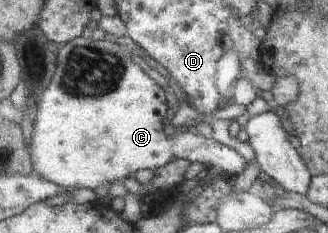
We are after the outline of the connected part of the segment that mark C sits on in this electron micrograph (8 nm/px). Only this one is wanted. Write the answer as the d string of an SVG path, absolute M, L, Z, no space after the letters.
M79 37L61 45L60 52L61 54L58 54L58 64L56 65L56 70L51 82L40 98L38 98L35 112L30 114L33 119L33 128L28 144L30 155L32 156L32 163L34 164L34 172L37 176L41 175L42 179L50 180L58 184L63 190L69 190L69 192L71 192L73 189L80 188L95 190L95 188L99 188L99 186L103 186L103 184L110 186L115 180L125 179L131 176L131 174L135 175L135 172L141 172L141 170L147 170L147 168L154 171L156 168L164 167L166 164L171 163L173 156L177 159L187 159L189 162L200 162L206 169L213 168L228 174L233 174L233 176L241 174L241 172L247 168L247 159L243 158L243 156L233 150L233 148L229 148L229 146L223 145L212 138L207 139L203 137L202 133L193 134L192 131L186 128L177 130L171 128L167 119L169 106L167 106L167 94L165 94L165 90L163 90L153 78L150 78L149 74L143 72L143 68L129 56L129 49L127 47L111 42L109 38L103 37L99 40L93 40Z

